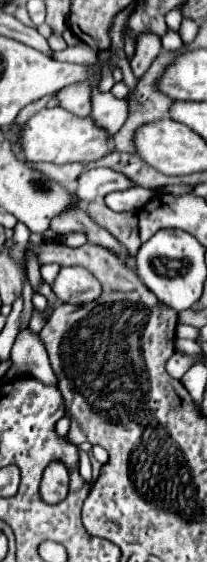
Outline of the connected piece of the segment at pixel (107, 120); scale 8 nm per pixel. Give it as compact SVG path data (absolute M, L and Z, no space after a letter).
M93 88L93 112L91 118L103 126L111 136L115 132L121 130L121 126L125 124L127 116L129 116L129 104L127 100L119 100L115 98L111 92L109 94L101 94L99 88Z

